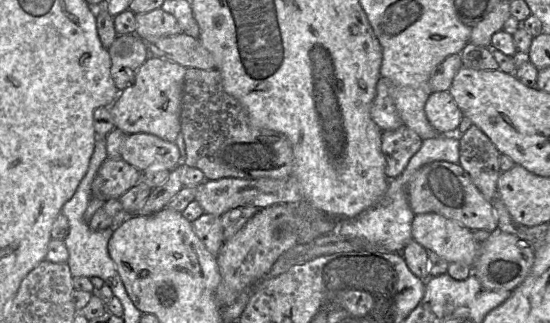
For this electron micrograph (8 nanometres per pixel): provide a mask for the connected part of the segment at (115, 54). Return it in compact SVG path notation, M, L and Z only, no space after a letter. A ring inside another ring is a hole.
M136 34L117 35L107 52L111 60L111 77L120 91L123 91L133 82L137 70L150 56L147 44Z

